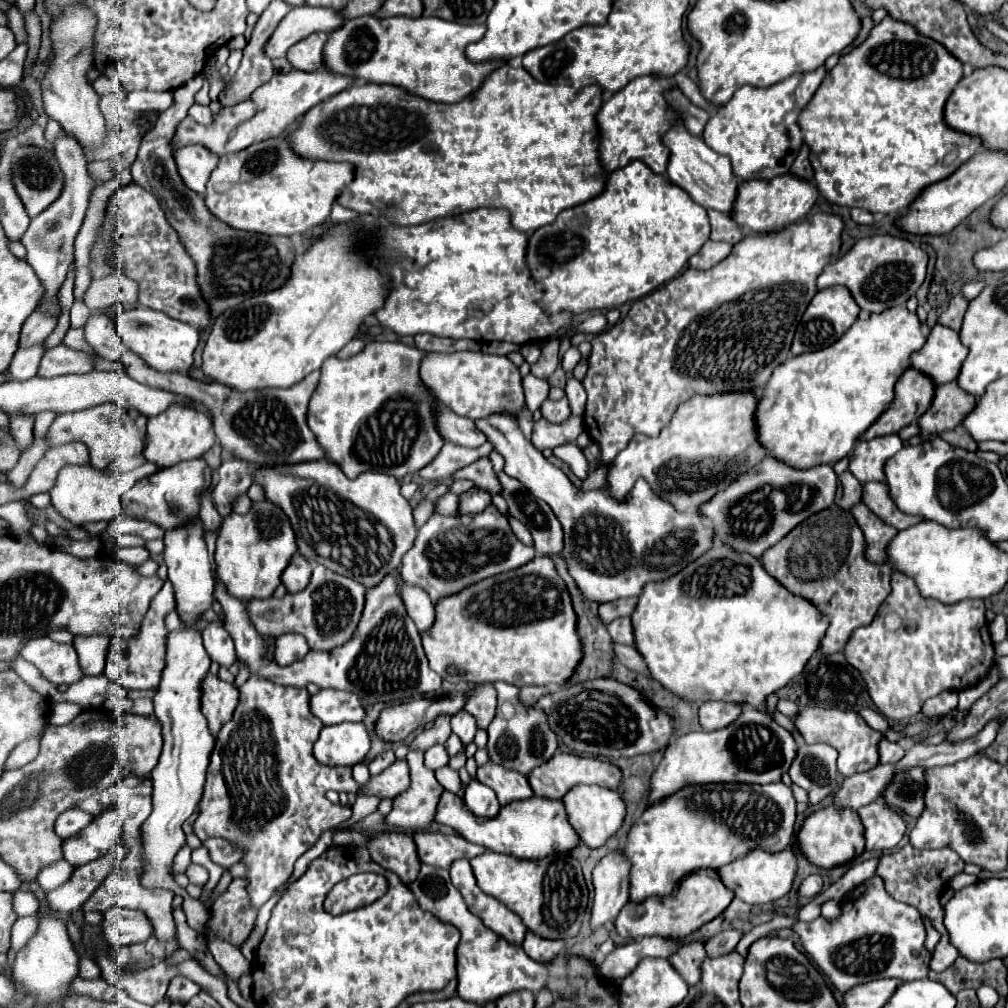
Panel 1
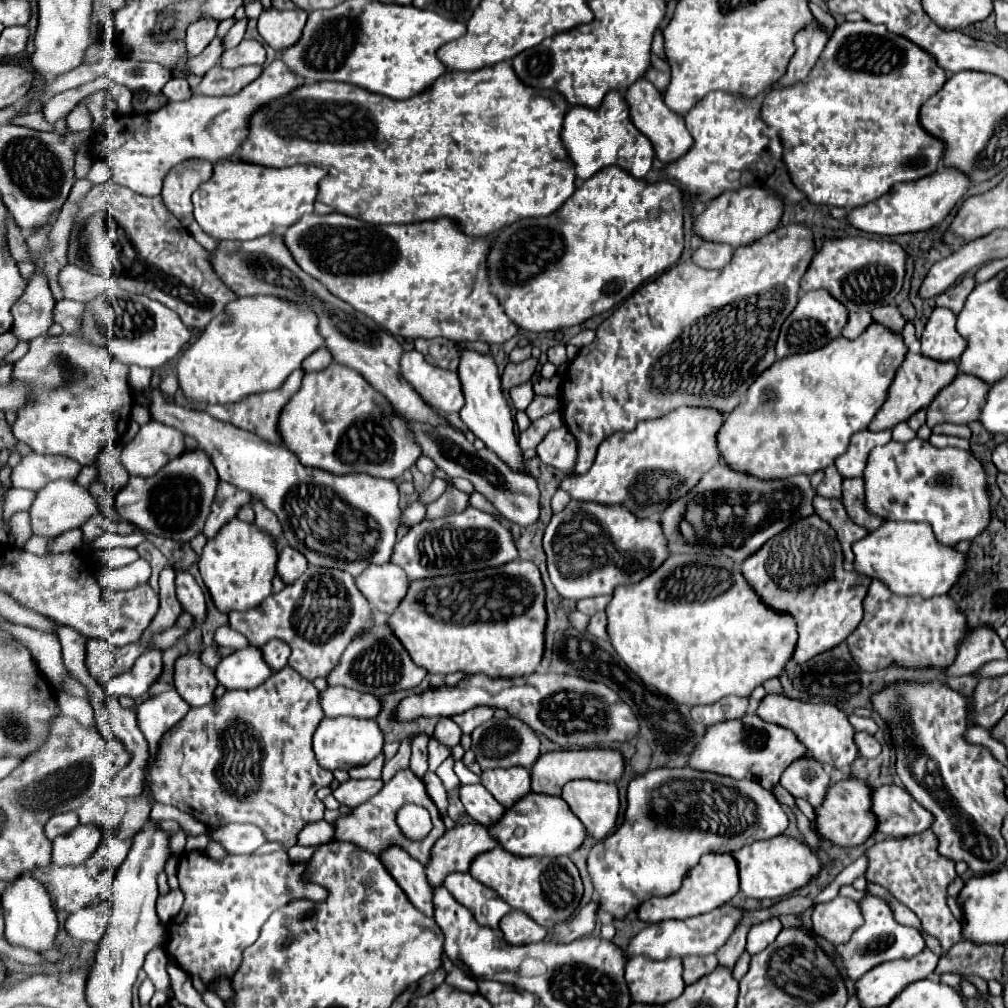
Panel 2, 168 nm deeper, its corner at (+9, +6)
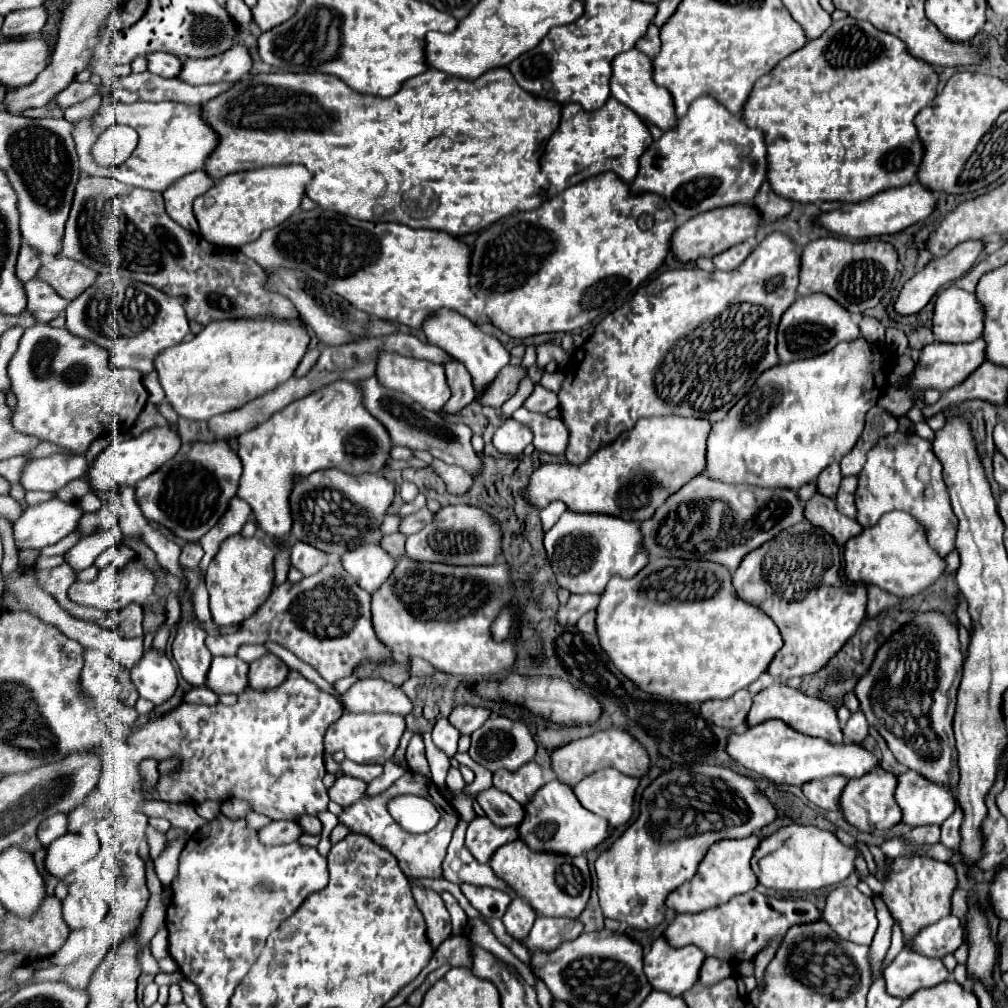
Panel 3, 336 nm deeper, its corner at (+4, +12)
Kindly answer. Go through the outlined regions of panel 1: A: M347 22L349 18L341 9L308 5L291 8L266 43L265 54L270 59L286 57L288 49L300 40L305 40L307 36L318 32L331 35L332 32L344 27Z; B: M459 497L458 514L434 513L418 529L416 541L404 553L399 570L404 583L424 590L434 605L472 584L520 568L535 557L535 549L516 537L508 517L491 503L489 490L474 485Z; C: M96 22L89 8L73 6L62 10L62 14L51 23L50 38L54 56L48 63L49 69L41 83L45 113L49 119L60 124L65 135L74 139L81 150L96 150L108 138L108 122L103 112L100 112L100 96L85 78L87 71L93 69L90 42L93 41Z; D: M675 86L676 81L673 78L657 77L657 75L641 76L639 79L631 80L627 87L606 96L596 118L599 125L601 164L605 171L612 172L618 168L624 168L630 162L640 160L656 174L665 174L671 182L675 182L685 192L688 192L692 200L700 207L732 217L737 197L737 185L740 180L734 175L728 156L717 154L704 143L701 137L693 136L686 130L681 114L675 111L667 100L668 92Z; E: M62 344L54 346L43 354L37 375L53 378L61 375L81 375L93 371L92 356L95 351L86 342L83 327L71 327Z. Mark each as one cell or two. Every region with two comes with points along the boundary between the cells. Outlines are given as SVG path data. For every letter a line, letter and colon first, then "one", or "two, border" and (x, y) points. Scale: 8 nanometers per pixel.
A: one
B: two, border (491, 503), (476, 512), (458, 513)
C: one
D: two, border (682, 125), (673, 126), (663, 136), (662, 141), (670, 150), (665, 174)
E: two, border (62, 343), (77, 349), (92, 355)

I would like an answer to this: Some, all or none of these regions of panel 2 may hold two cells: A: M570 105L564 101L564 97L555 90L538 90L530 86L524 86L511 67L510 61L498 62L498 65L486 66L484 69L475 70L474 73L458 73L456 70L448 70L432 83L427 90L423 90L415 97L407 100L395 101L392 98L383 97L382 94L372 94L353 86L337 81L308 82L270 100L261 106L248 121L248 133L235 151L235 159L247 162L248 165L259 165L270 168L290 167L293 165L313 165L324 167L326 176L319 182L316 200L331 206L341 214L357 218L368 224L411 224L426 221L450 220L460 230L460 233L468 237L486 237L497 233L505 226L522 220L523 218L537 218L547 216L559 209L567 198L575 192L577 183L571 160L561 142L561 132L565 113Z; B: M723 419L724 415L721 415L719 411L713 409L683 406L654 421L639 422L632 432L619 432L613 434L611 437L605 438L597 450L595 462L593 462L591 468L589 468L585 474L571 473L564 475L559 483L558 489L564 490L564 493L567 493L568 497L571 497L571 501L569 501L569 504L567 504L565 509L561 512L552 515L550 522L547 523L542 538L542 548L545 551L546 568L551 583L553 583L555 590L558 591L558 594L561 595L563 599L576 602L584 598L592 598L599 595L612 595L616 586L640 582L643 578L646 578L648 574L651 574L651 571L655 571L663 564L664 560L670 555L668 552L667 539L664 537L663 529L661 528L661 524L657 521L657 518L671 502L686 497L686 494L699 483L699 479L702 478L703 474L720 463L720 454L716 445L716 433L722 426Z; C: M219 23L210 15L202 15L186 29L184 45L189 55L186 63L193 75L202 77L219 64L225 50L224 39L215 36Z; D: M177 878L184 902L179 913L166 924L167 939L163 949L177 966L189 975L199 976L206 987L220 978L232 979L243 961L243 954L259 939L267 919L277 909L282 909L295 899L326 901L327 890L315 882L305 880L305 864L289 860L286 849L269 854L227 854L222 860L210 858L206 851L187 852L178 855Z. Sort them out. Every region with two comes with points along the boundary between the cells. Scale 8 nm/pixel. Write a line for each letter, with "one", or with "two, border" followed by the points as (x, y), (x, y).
A: one
B: two, border (571, 501), (595, 501), (603, 505), (622, 504), (638, 518), (656, 520)
C: two, border (215, 37), (197, 54), (189, 56)
D: one

